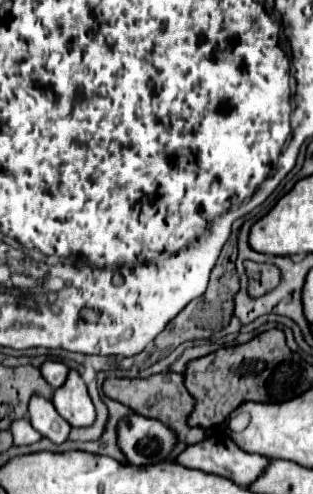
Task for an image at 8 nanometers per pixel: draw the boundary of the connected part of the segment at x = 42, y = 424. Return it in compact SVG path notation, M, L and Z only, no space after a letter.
M34 395L34 399L28 403L28 419L32 427L50 441L64 443L68 439L70 425L58 415L52 401L42 399L42 395Z

